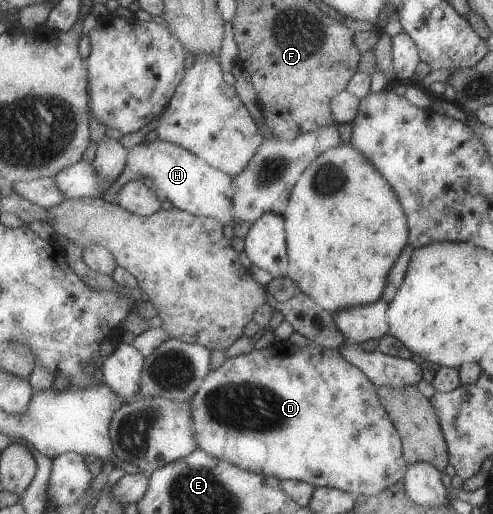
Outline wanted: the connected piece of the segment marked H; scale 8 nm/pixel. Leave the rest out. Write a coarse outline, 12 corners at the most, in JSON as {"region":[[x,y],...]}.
{"region":[[159,138],[129,149],[174,208],[234,223],[235,177]]}

